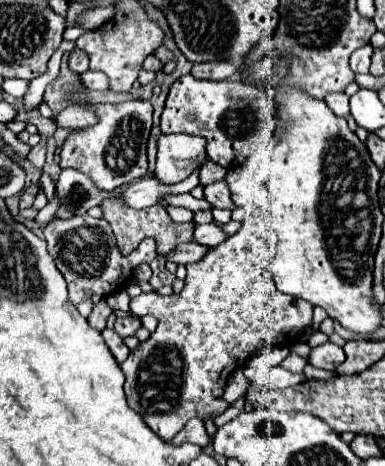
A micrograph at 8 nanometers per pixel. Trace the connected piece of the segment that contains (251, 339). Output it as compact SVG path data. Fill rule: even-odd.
M264 196L264 200L262 200L262 204L254 200L250 206L246 206L246 218L244 218L244 222L242 222L242 228L240 228L234 236L230 236L224 244L212 248L210 254L206 254L206 258L202 258L200 262L188 266L186 286L184 286L182 294L160 296L158 292L150 292L150 294L144 294L144 292L142 292L140 296L136 296L136 298L130 300L130 310L132 310L134 314L142 314L142 316L144 316L144 314L150 314L150 316L154 316L154 318L158 320L158 328L156 328L156 332L154 332L146 342L142 342L142 344L138 346L138 350L134 350L134 352L126 358L126 362L120 364L120 368L122 368L124 376L126 376L124 392L126 392L126 398L128 398L128 406L130 406L134 412L138 412L138 414L142 416L142 420L148 424L148 428L150 428L154 434L158 434L164 442L170 442L170 440L186 426L186 422L188 422L190 418L204 418L204 420L212 418L212 420L214 420L216 416L220 416L220 414L230 406L222 396L224 396L224 388L226 388L228 374L232 374L232 372L240 366L238 358L248 360L254 352L262 350L264 346L278 344L278 342L282 342L282 346L292 346L294 342L298 342L298 338L304 334L304 330L308 330L308 328L312 326L312 304L306 302L306 300L300 300L300 298L282 294L282 292L274 286L272 274L266 270L266 262L272 262L274 250L276 250L276 244L278 244L278 238L276 238L274 230L272 230L270 224L268 224L268 212L270 212L270 210L268 210L268 198L266 198L266 196Z

